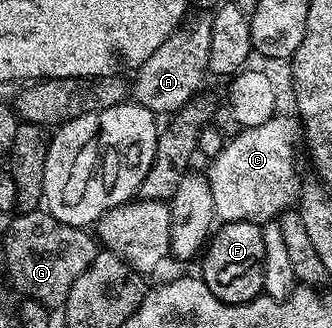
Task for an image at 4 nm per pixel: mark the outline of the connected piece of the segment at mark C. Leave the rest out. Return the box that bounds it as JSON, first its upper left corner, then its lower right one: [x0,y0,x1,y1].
[204,114,300,222]

